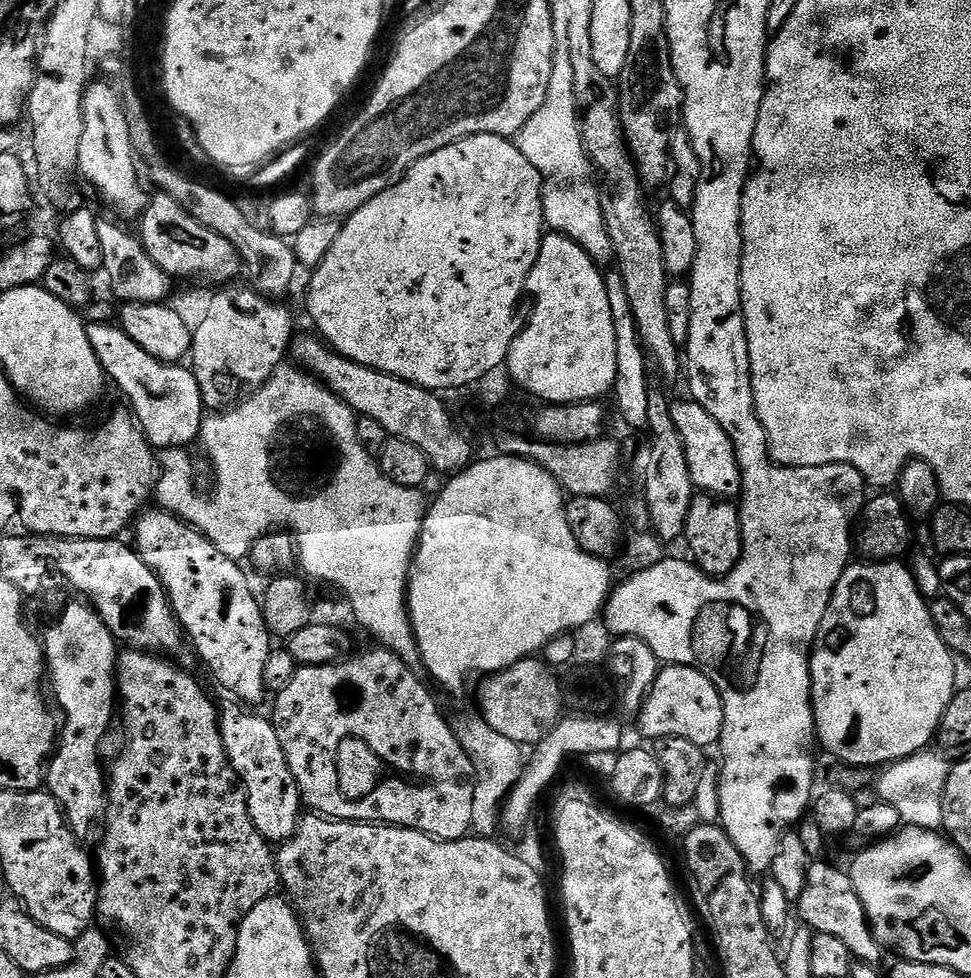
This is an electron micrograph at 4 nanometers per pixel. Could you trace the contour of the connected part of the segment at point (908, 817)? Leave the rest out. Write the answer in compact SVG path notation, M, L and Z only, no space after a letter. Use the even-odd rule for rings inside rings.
M932 751L915 752L905 760L887 765L881 771L884 773L878 776L874 784L874 789L876 788L877 794L880 795L877 796L879 803L894 806L894 810L898 810L901 821L909 829L940 830L944 827L944 791L948 775L952 773L952 764L944 761L945 757L939 751L936 751L937 753Z

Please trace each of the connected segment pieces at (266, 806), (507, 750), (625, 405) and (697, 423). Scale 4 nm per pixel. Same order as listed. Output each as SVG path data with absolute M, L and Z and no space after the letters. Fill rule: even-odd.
M231 702L221 707L220 733L223 745L226 746L228 763L234 766L234 770L241 780L244 789L247 790L247 809L250 810L251 821L255 829L262 834L264 840L279 846L296 835L297 826L302 818L302 801L297 782L290 772L289 764L286 762L285 752L281 748L275 723L266 716L258 716L251 709L244 707L238 702Z
M460 716L454 720L454 727L462 750L466 750L470 762L476 767L472 827L481 837L495 837L496 827L499 829L502 824L504 802L512 793L513 786L519 782L520 775L524 773L525 749L518 742L510 742L510 738L498 734L498 730L494 730L494 726L490 726L480 716L474 716L474 718Z
M619 270L609 271L604 277L606 294L610 298L610 318L614 318L616 331L616 349L618 350L618 370L616 371L616 408L620 416L636 432L649 431L647 418L649 417L649 403L647 402L647 386L650 381L650 361L645 353L644 345L640 342L640 335L634 322L634 310L630 310L630 298L626 298L626 282L622 282Z
M685 398L681 404L673 403L672 414L674 425L684 443L686 463L694 488L709 496L718 496L721 500L735 501L742 491L742 474L726 430L722 430L722 426L718 426L718 422L706 414L701 404L691 398Z

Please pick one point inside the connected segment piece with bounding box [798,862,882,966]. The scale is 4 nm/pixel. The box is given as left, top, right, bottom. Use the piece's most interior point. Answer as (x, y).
(829, 904)

